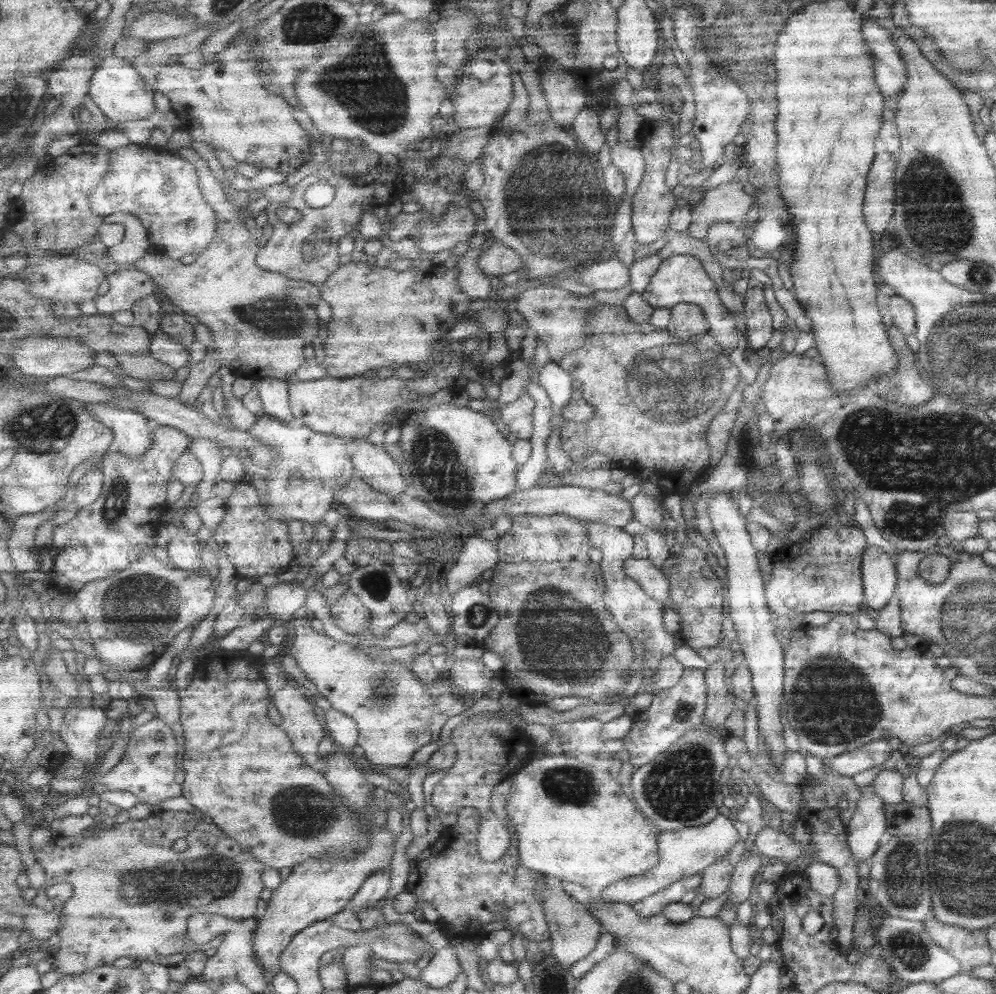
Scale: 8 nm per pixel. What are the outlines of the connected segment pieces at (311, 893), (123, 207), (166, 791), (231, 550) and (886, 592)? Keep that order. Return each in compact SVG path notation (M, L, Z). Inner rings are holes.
M387 828L369 830L369 838L371 844L367 844L367 850L355 854L351 860L309 860L293 868L291 876L283 880L277 890L273 890L269 908L265 916L259 918L255 932L255 952L265 970L279 974L283 952L289 948L295 936L299 936L299 932L307 932L307 928L311 928L313 924L331 920L345 908L351 908L351 900L359 894L367 880L371 880L383 868L389 868L395 854L397 838L393 838L393 834Z
M137 144L115 148L103 186L91 194L91 208L91 212L105 218L117 212L137 216L147 228L151 244L159 246L161 252L173 260L203 254L215 242L215 236L219 236L219 214L215 214L207 198L203 198L199 168L163 148Z
M155 716L153 720L145 722L141 728L133 730L133 734L129 734L129 744L121 762L109 774L95 780L93 792L101 796L103 792L123 790L135 794L141 800L141 804L151 804L151 806L159 806L163 800L169 798L179 798L183 796L181 772L177 768L179 752L181 750L177 746L173 730Z
M237 482L235 492L227 498L227 516L219 524L217 532L211 532L213 540L219 544L221 550L229 556L229 562L235 566L241 578L249 576L265 576L287 570L293 562L293 546L289 540L289 526L287 522L279 522L269 518L267 510L263 508L261 494L249 482Z
M867 544L861 556L861 582L863 604L869 610L885 608L895 596L897 586L897 570L893 556Z

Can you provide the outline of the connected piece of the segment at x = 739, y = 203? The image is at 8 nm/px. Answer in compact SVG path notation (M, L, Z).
M731 180L717 188L707 190L701 198L693 202L693 224L689 228L689 236L695 240L705 240L709 230L717 224L735 224L739 226L741 218L753 206L751 196L743 192L739 180Z

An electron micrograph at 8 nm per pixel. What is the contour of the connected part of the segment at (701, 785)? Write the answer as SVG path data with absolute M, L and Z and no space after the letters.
M723 662L709 666L707 668L707 692L709 692L709 706L707 706L707 720L703 726L699 726L697 730L691 730L687 736L683 736L679 742L675 742L669 750L665 750L663 754L659 754L659 758L651 760L651 764L641 766L631 780L633 786L633 800L635 804L643 810L643 814L655 822L655 826L661 832L677 832L683 828L697 828L697 826L705 826L711 824L715 818L719 816L719 810L723 806L723 782L727 778L727 770L731 768L731 760L729 760L729 752L727 752L727 742L725 742L725 734L727 734L727 716L737 708L737 700L731 694L731 690L727 688L727 680L725 676L731 674L731 666L725 666Z

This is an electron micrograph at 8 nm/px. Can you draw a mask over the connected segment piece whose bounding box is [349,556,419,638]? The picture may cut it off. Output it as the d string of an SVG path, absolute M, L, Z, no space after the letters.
M379 556L373 558L369 562L369 566L361 566L349 576L349 588L371 610L371 614L373 614L371 630L375 632L375 638L387 636L395 626L399 626L403 622L403 618L409 612L419 612L419 606L409 602L409 588L403 586L395 568L391 564L385 564L383 558L379 558Z

